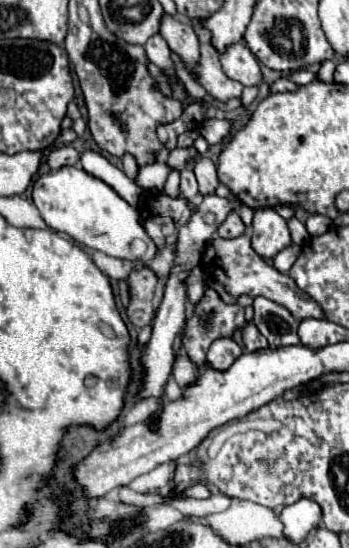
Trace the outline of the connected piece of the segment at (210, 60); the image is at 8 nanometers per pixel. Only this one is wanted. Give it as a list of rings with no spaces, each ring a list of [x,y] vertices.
[[[194,23],[194,29],[200,39],[200,61],[196,67],[198,83],[218,101],[228,101],[232,97],[240,97],[244,87],[242,87],[242,83],[232,81],[224,75],[224,71],[220,67],[220,55],[210,45],[210,33],[202,27],[198,27],[198,23]]]

